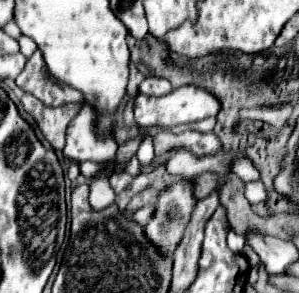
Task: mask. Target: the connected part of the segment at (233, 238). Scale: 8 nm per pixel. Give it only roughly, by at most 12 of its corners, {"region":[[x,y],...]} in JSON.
{"region":[[231,229],[227,245],[234,253],[241,253],[245,238]]}

